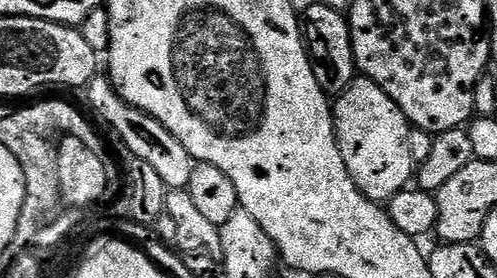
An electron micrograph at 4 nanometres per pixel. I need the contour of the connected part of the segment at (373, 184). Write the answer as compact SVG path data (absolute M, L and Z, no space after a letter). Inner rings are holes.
M357 78L334 101L333 115L335 117L335 141L341 150L341 158L345 160L345 166L357 190L361 190L363 196L368 200L386 202L412 183L413 161L409 154L409 134L412 125L408 124L397 102L393 102L393 98L389 98L389 94L381 90L381 86L377 86L372 80L366 78Z

